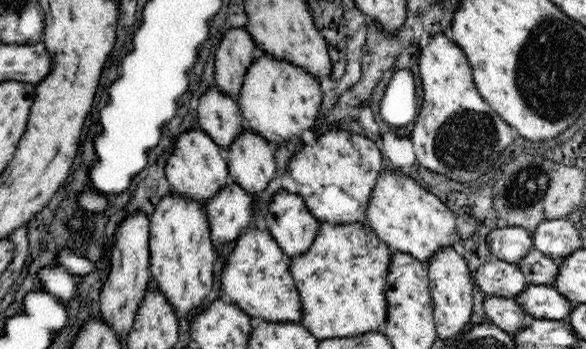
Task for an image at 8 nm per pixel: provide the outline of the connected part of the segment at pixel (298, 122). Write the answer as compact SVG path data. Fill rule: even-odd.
M259 53L245 74L237 103L248 130L279 148L288 141L300 142L302 133L312 130L322 101L319 82L312 75L286 61Z

